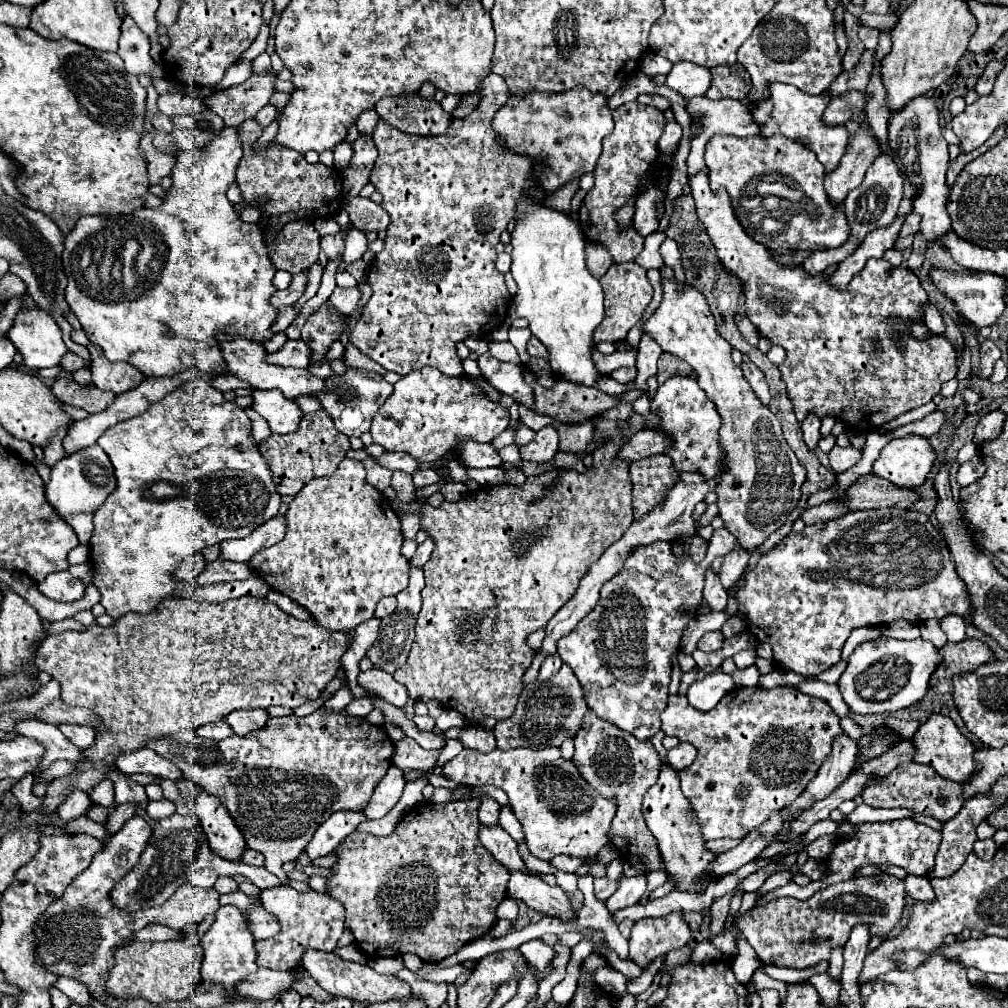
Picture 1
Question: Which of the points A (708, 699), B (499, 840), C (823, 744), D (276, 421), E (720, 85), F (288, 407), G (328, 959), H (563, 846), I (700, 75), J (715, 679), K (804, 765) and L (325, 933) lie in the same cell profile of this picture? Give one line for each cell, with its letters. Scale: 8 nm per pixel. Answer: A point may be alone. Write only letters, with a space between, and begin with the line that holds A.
A J
B
C K
D F
E
G
H
I
L

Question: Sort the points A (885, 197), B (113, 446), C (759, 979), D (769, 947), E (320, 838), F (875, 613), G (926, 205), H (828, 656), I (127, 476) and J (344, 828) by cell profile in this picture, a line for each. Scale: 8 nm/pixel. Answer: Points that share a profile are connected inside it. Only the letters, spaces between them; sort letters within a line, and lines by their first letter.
A
B I
C
D
E J
F H
G

